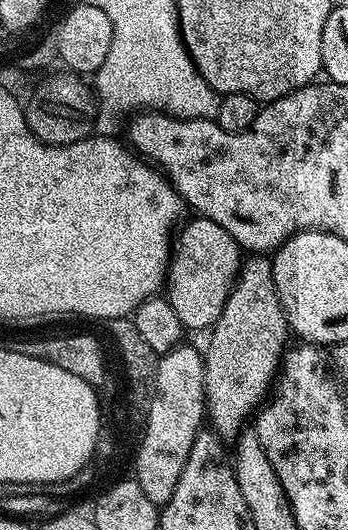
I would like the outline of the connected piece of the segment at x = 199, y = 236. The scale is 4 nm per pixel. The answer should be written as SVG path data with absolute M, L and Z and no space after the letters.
M194 217L191 223L185 223L181 224L182 232L180 227L172 247L164 295L169 299L172 309L176 309L176 317L180 317L187 332L205 332L213 328L220 317L238 278L238 268L244 255L238 242L224 229L220 229L216 221Z

